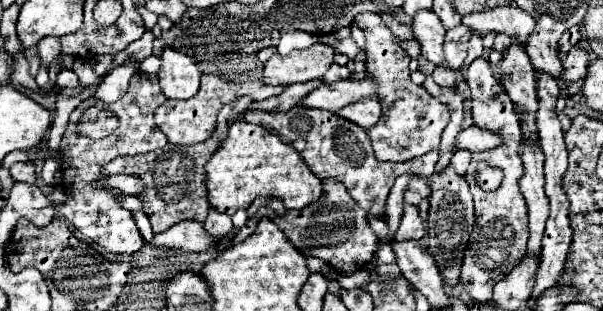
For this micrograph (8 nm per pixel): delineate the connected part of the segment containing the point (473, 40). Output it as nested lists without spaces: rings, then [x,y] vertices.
[[[478,33],[470,37],[470,43],[468,43],[468,57],[466,57],[466,61],[464,61],[464,67],[462,67],[462,73],[466,71],[468,63],[472,63],[472,61],[476,59],[476,57],[480,57],[480,55],[482,55],[482,49],[484,49],[484,47],[478,47],[478,41],[480,41],[480,37],[482,37],[482,35],[478,35]]]

